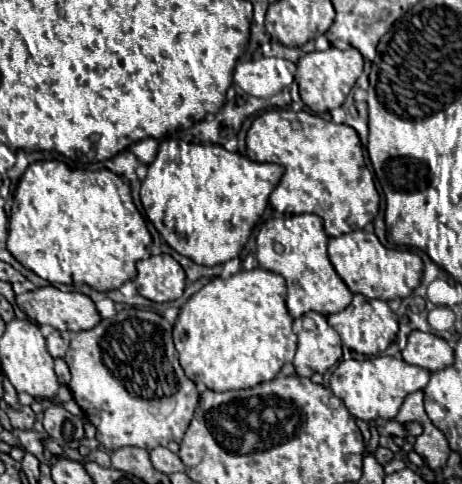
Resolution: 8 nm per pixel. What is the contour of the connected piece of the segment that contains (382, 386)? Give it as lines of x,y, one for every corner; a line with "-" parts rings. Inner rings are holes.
370,357
364,361
340,361
340,365
334,369
330,377
330,389
332,393
342,399
346,409
362,421
372,421
376,417
382,419
394,419
400,411
400,405
408,393
420,391
428,385
428,371
416,365
408,365
402,359
396,357

